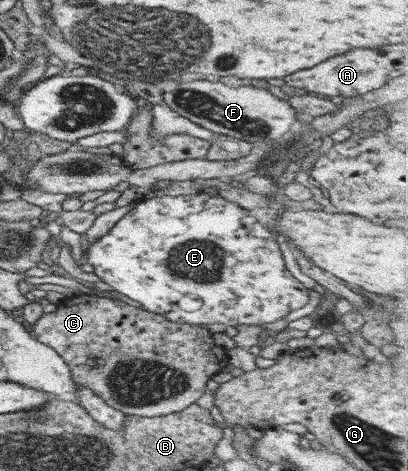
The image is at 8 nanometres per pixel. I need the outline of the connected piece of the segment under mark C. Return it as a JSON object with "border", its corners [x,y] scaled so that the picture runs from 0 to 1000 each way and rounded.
{"border":[[[191,626],[154,637],[142,650],[120,654],[91,677],[91,686],[76,688],[74,711],[88,718],[91,724],[118,732],[130,741],[150,762],[169,777],[176,807],[221,826],[238,843],[245,843],[267,864],[297,873],[304,881],[341,881],[341,885],[385,885],[385,881],[414,881],[414,877],[436,875],[480,851],[505,830],[502,811],[515,805],[517,796],[537,790],[556,773],[556,754],[551,743],[537,737],[532,754],[512,754],[512,762],[527,766],[473,766],[473,749],[488,745],[488,754],[498,754],[507,741],[517,741],[522,722],[512,703],[495,692],[463,690],[453,686],[434,686],[414,677],[404,677],[397,669],[365,665],[346,654],[331,654],[311,648],[287,633],[243,631],[233,626]]]}

